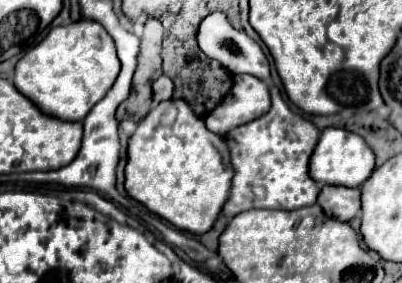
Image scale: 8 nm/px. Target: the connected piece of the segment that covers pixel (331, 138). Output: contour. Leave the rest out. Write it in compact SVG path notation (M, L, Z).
M324 128L320 132L320 138L308 164L308 174L312 174L312 180L320 184L338 184L356 188L370 176L372 170L374 170L374 154L358 134L342 128Z

